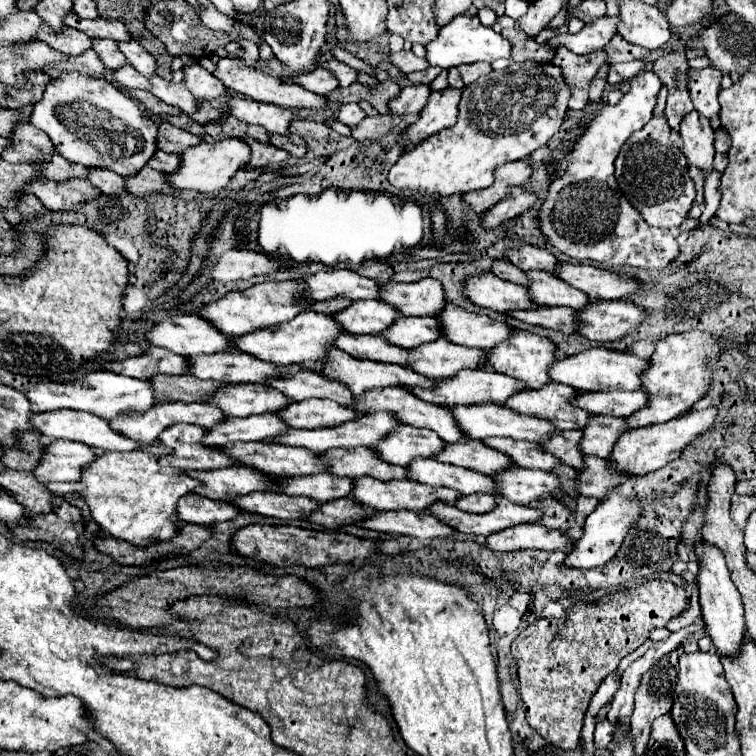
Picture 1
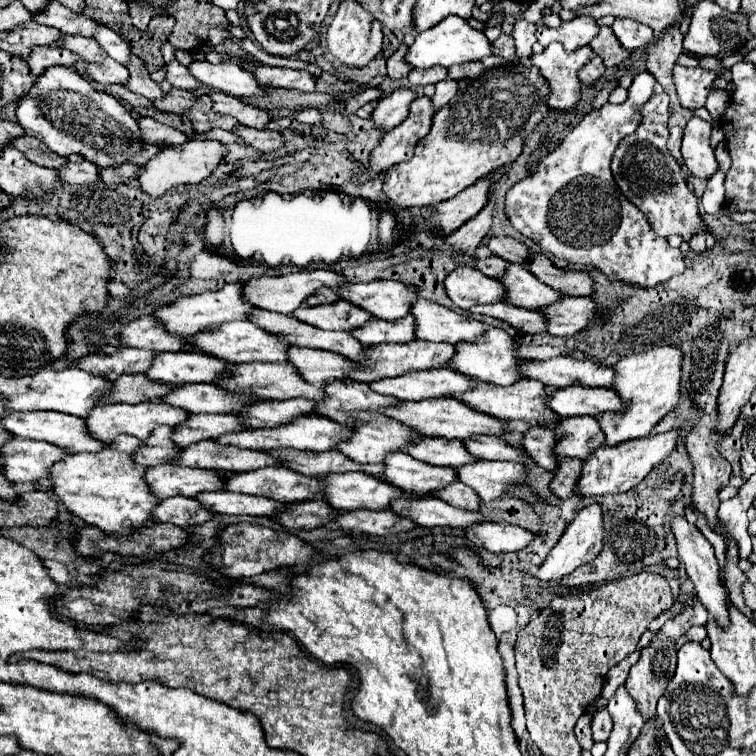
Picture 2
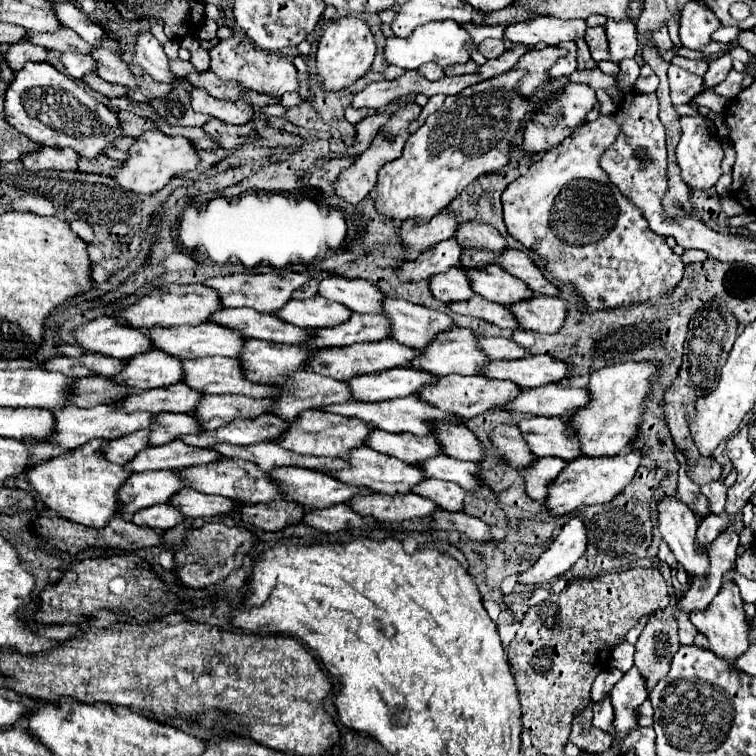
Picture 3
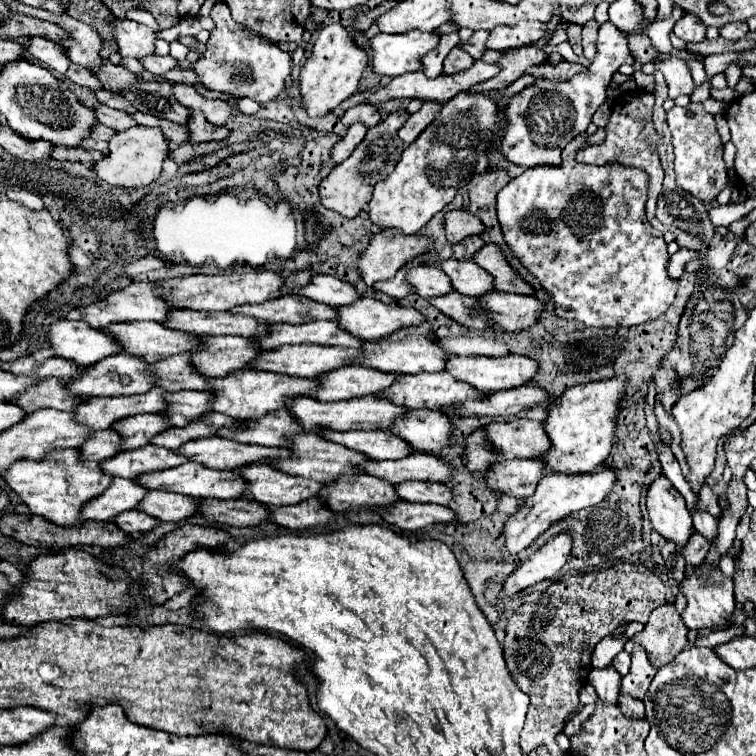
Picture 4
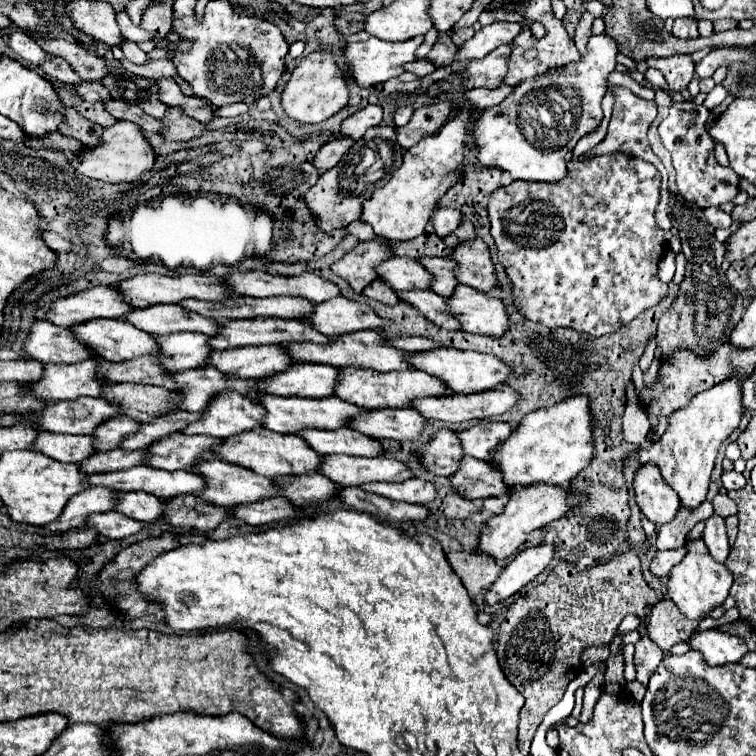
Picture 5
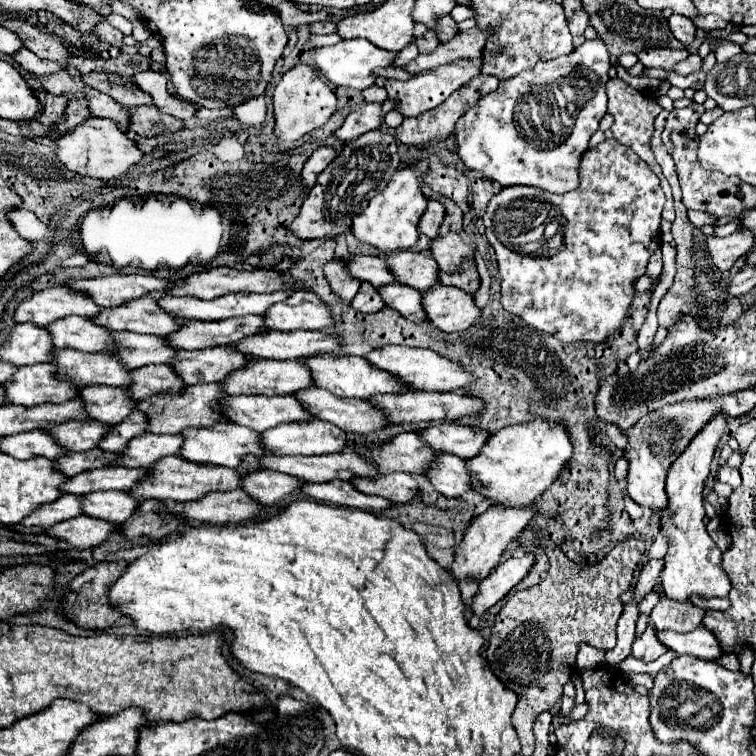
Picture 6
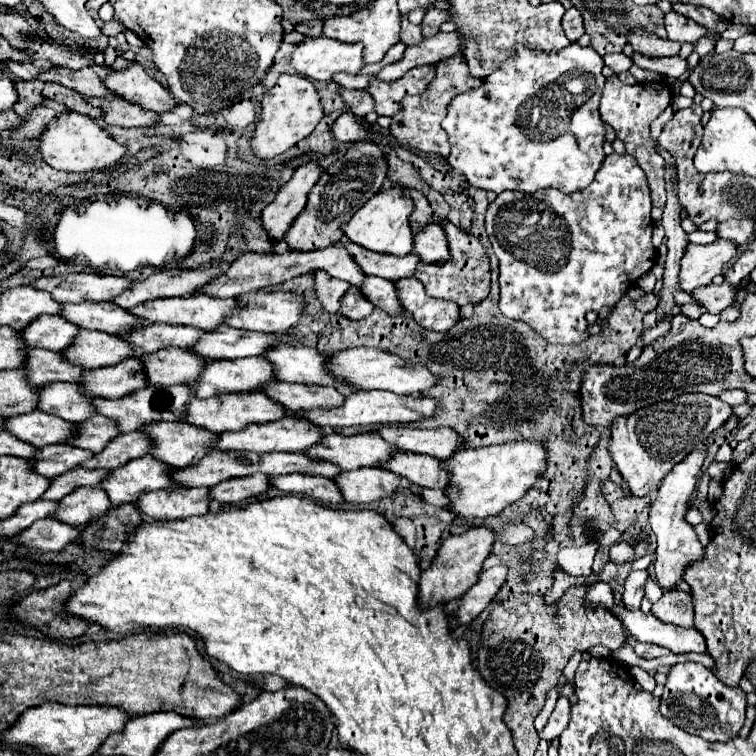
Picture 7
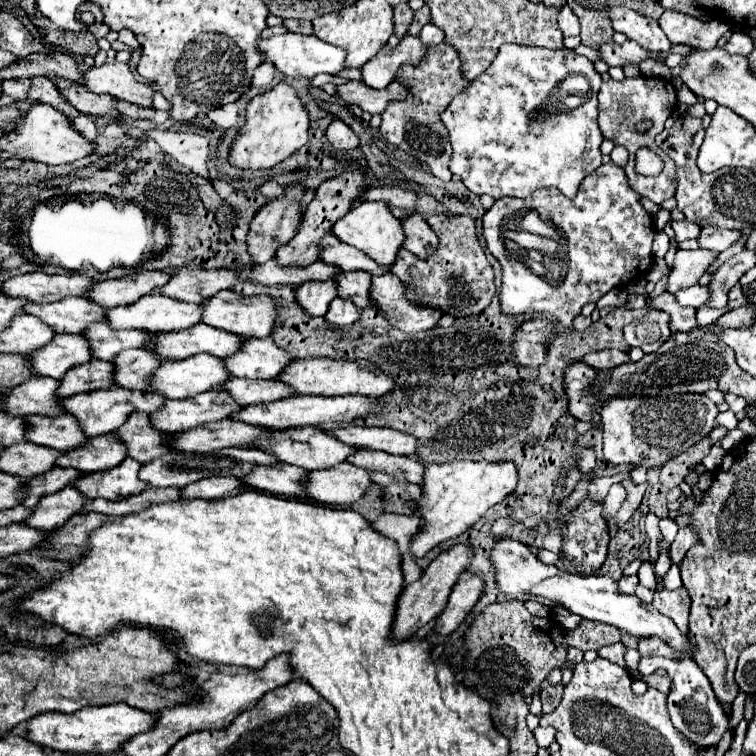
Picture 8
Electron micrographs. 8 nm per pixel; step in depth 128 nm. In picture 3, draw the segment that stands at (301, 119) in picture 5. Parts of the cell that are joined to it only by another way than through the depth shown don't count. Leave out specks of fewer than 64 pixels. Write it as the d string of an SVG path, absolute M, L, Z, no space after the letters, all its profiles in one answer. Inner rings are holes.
M346 16L346 18L338 18L332 24L328 24L324 34L320 36L320 44L316 50L316 74L320 76L322 90L338 92L338 90L346 90L348 86L352 86L358 78L362 78L368 72L374 60L374 54L376 54L374 36L362 20Z

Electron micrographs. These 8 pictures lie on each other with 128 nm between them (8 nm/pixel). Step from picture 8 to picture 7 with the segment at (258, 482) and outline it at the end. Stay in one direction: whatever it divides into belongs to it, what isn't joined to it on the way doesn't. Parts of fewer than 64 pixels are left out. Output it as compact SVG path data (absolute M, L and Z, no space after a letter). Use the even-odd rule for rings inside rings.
M288 474L288 476L272 476L270 486L278 488L284 494L304 496L318 502L340 504L344 502L340 490L336 490L334 480L324 476L308 476L308 474Z

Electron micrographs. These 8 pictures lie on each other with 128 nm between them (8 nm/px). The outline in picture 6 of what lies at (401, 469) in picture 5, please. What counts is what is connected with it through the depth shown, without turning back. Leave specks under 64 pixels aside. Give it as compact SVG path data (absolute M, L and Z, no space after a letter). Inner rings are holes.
M346 448L342 452L336 454L320 454L320 456L274 456L274 454L264 454L264 456L254 456L248 454L242 458L242 464L236 468L238 474L246 476L254 470L276 470L276 472L284 472L288 476L296 476L304 482L330 482L330 480L350 480L352 476L374 476L378 474L378 468L372 466L368 460L360 458L354 450Z

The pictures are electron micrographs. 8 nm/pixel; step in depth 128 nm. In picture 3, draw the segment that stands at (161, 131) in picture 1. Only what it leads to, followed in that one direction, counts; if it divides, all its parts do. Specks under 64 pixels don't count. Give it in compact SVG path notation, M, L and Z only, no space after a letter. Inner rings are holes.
M126 110L118 112L118 120L120 120L120 130L124 132L124 136L132 136L132 138L144 134L146 130L154 130L156 128L150 120L140 118L140 116L136 116L132 112L126 112Z

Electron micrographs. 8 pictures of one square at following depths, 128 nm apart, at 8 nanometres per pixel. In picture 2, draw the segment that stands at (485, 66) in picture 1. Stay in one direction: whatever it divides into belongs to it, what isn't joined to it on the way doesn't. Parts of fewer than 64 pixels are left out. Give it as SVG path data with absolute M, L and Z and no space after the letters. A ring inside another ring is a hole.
M468 62L468 64L460 64L460 66L448 68L448 78L452 78L452 80L464 80L464 78L478 76L480 72L484 72L482 62Z

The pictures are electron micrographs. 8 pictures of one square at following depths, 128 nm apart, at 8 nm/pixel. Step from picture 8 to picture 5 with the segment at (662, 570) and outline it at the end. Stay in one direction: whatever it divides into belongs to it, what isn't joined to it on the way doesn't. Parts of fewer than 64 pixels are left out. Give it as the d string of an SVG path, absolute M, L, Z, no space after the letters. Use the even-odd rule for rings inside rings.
M732 376L724 384L716 384L714 388L700 392L688 408L674 412L668 418L668 428L662 434L662 442L649 449L641 449L639 461L658 462L666 484L678 494L682 508L698 508L708 494L708 482L714 468L714 460L720 444L738 428L742 416L742 400L740 400L740 376ZM702 536L698 540L686 540L686 550L688 552L682 558L682 562L678 562L668 574L668 596L686 618L694 620L704 616L708 610L712 610L714 606L720 606L726 600L730 586L734 582L734 576L724 564L716 562L710 556Z

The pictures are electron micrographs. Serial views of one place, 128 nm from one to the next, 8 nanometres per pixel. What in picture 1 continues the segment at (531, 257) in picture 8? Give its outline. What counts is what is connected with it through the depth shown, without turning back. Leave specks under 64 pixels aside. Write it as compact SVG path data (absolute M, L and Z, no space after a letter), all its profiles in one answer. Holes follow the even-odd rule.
M640 72L630 80L630 90L622 96L622 100L616 106L604 104L598 116L590 120L582 136L574 142L574 148L562 158L554 162L554 176L548 188L548 194L542 202L542 208L536 216L538 228L546 240L556 246L562 254L576 258L576 260L592 260L606 264L610 268L616 266L636 266L636 268L646 268L646 270L662 270L666 268L672 260L678 258L680 248L670 230L660 230L660 228L650 228L642 214L620 194L616 178L614 178L614 160L620 152L620 146L626 142L626 138L644 128L648 120L652 118L652 110L656 106L656 96L660 90L660 78L654 72Z

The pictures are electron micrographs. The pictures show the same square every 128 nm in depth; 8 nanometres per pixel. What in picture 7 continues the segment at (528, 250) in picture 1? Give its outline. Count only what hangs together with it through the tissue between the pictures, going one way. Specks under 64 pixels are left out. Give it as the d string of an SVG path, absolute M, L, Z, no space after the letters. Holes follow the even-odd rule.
M404 188L404 196L410 196L412 202L414 202L414 212L410 214L408 220L410 220L410 228L414 232L418 232L432 218L432 208L430 208L428 200L424 198L424 194L414 190L414 188Z

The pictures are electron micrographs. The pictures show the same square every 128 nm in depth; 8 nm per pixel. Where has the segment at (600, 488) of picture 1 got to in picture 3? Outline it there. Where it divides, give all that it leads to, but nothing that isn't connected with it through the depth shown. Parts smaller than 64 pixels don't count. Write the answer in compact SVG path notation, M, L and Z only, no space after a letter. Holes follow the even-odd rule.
M538 458L528 468L524 468L522 476L526 484L526 494L532 500L542 502L544 492L548 490L548 484L556 478L556 474L560 474L560 468L564 468L564 464L566 462L560 458Z

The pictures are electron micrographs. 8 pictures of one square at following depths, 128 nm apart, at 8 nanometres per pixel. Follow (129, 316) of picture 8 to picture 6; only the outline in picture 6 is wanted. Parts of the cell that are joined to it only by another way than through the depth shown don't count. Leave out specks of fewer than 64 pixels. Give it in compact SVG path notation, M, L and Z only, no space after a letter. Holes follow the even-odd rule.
M268 292L268 294L228 294L212 300L200 300L200 298L172 298L164 296L158 300L158 306L168 312L174 318L180 320L204 320L204 322L218 322L234 316L246 316L246 314L264 314L272 304L286 300L288 292Z

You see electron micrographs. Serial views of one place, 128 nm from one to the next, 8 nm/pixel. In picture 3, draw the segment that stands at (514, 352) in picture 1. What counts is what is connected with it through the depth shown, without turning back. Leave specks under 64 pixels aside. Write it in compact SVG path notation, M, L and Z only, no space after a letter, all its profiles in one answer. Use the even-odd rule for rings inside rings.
M450 328L436 334L430 344L420 348L420 356L410 362L412 368L444 374L480 374L480 368L490 360L478 346L476 336L464 328Z

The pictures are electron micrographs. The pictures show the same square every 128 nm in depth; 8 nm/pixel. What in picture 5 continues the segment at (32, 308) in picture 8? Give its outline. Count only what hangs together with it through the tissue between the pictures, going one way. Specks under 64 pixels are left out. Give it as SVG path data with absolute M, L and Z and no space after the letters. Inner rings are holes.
M152 304L148 308L136 308L136 312L128 312L120 320L130 322L138 330L156 334L172 334L172 332L200 332L206 336L214 336L218 324L206 320L196 312L188 312L178 308L176 304Z

